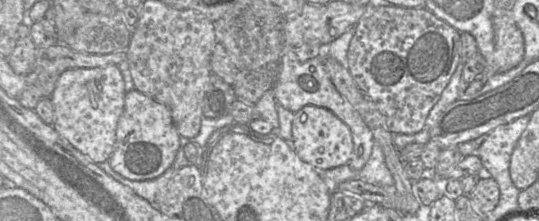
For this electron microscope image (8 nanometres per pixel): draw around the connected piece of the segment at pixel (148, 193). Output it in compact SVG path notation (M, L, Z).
M176 154L175 160L174 160L174 162L176 163L175 166L174 166L174 168L173 168L172 170L170 170L170 168L169 168L169 169L168 169L167 171L165 171L161 176L159 176L158 178L155 178L155 179L153 179L153 180L129 180L129 179L121 176L121 175L118 174L117 172L115 172L115 171L112 169L112 167L110 166L109 162L107 162L107 161L106 161L106 162L103 162L103 163L100 163L100 164L97 164L97 165L100 167L100 169L102 169L106 174L108 174L108 175L109 175L110 177L112 177L114 180L116 180L117 182L119 182L119 183L127 186L128 188L130 188L136 195L138 195L139 197L145 199L145 200L148 201L150 204L156 205L156 199L157 199L157 195L158 195L159 190L166 184L166 182L167 182L173 175L175 175L175 174L178 172L178 171L175 171L174 169L175 169L176 167L178 167L178 168L179 168L179 167L182 167L182 165L180 164L180 160L177 160L177 159L178 159L178 154Z

